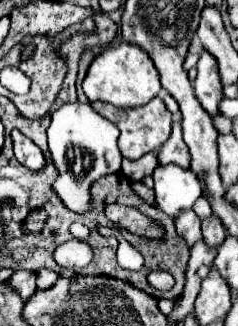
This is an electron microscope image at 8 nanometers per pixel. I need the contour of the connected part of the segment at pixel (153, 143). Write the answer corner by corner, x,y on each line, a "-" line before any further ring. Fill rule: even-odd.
161,97
151,99
149,105
143,105
139,109
115,109
113,105
107,105
107,103
101,103
101,101
91,103
91,107
99,115
103,115
105,119
109,119
113,125
119,127
119,131
121,131
119,149
121,149
121,155
127,157
127,159
139,159
145,153
157,151
171,135
171,113
167,111

